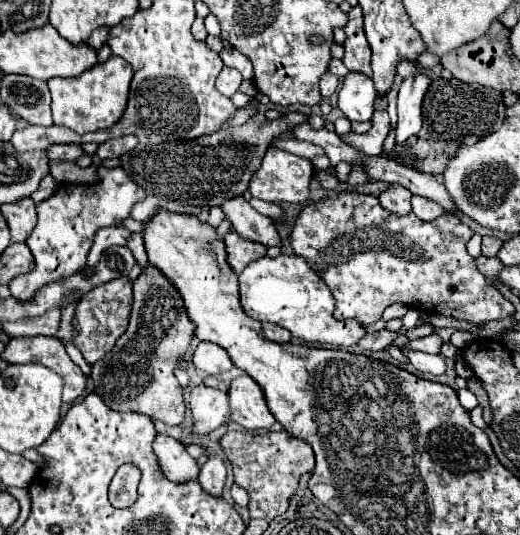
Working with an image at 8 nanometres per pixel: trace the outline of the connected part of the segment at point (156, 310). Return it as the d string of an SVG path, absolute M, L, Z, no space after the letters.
M148 264L140 276L132 280L132 286L134 304L128 330L120 336L114 350L92 366L96 394L116 412L132 410L174 426L184 420L184 390L174 370L178 368L178 360L184 358L196 326L184 310L180 292L156 266Z

